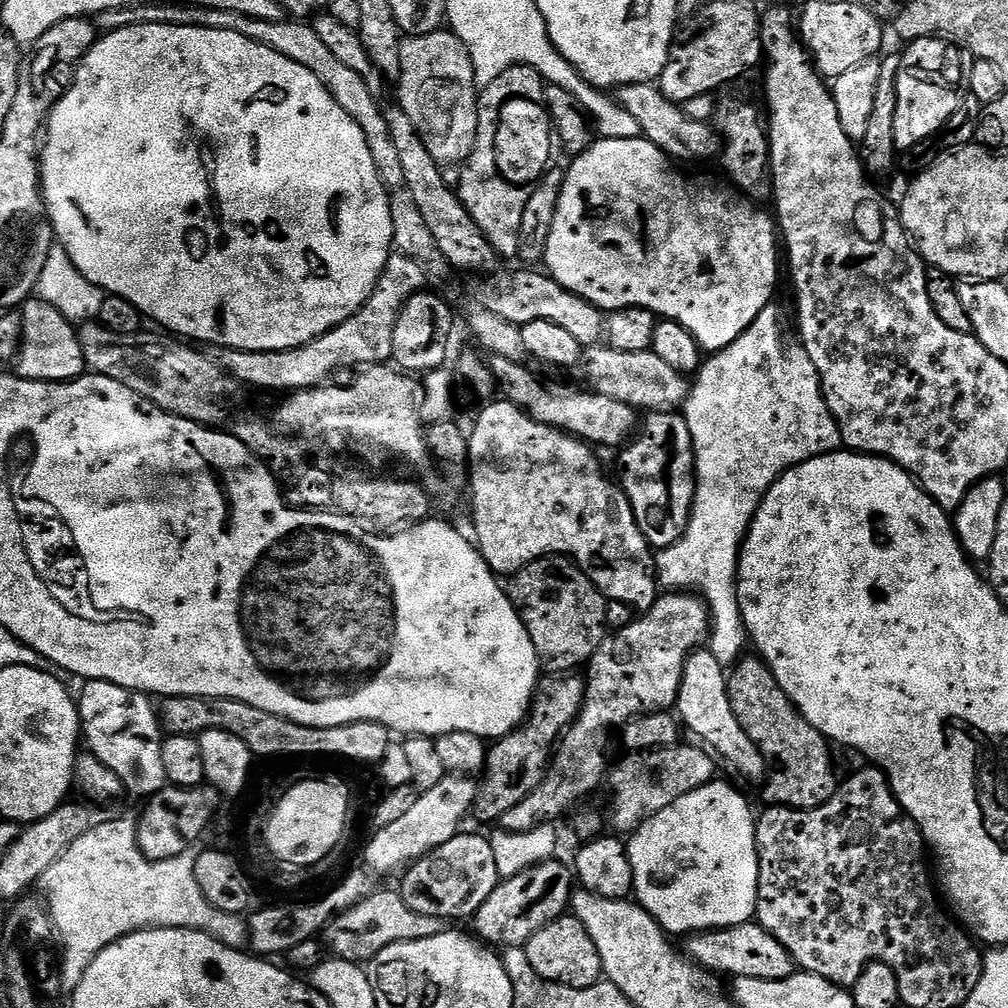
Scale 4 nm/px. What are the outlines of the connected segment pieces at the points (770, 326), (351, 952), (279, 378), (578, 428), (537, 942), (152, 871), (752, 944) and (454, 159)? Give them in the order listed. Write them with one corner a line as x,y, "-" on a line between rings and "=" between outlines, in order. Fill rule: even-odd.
773,302
764,307
762,314
758,314
758,318
754,318
754,322
733,344
726,346
720,352
709,355
701,363
699,371
695,373
688,399
682,405
682,415
686,426
690,426
690,438
696,455
696,493
692,503
692,513
688,519
686,530
680,535
678,542
674,542
668,548
659,549
654,556
656,579
661,589
675,590
680,594
695,594
707,604
710,617
710,650
714,654
714,658
718,658
718,662
725,666
735,665
741,659
742,653
740,651
744,648
744,640
746,644
744,620
740,617
740,607
736,597
736,563
740,560
740,545
744,543
744,536
748,533
748,527
752,525
752,515
758,510
758,506
764,495
770,490
770,486
774,486
774,482
782,473
790,471
794,466
807,460
825,456
827,452
835,452
842,444
836,419
832,417
824,401
824,390
820,387
820,375
814,362
810,362
806,350
799,343
784,344
784,328
780,325
778,304
=
377,890
352,908
333,916
322,933
322,940
333,957
363,965
373,960
382,950
386,950
386,946
414,942
422,938
434,938
445,931
445,928
445,921
430,918
430,914
417,914
416,911
410,910
410,906
406,906
399,891
=
393,254
389,256
382,270
372,297
349,320
343,320
326,334
302,346
286,350
255,352
216,346
211,349
212,356
220,370
231,373
244,384
246,382
254,388
265,388
268,392
291,394
321,387
327,381
324,380
327,376
332,376
343,368
359,369
361,366
380,366
385,363
386,342
391,341
394,334
396,315
404,309
404,304
415,292
425,291
424,282
426,275
418,262
=
491,357
490,367
495,383
504,391
501,392
503,399
519,406
530,418
551,428
558,428
561,432
567,432
578,440
593,446
601,444
604,448
619,449
629,443
637,431
637,409
626,402
614,402
614,398
606,398
591,390
571,392
568,388
551,388
531,372
528,364
515,364
506,358
=
571,914
562,915
542,926
542,930
535,932
523,945
523,949
536,973
555,984
589,988
601,983
604,976
602,958
598,958
598,946
594,946
594,938
586,934
586,926
582,926
582,922
578,922
578,918
=
123,818
111,820
102,826
94,826
90,834
82,834
78,842
69,846
38,881
39,887
44,887
42,896
46,901
48,915
52,918
52,927
58,937
59,947
62,949
62,959
58,967
60,982
65,989
75,990
79,986
90,962
94,962
94,958
102,950
106,950
106,946
118,942
131,932
143,932
145,928
189,928
195,932
204,932
227,948
248,948
248,926
245,917
226,914
218,910
218,906
210,906
202,890
198,890
198,878
194,878
197,853
189,850
174,858
148,860
138,846
136,826
135,819
=
749,922
730,926
729,928
714,928
711,932
694,932
682,944
682,951
692,963
704,968
707,972
719,974
721,977
762,978
763,980
781,980
797,971
792,955
770,934
759,922
=
451,30
401,39
398,87
398,107
406,110
437,164
463,165
474,150
480,102
474,64
462,41

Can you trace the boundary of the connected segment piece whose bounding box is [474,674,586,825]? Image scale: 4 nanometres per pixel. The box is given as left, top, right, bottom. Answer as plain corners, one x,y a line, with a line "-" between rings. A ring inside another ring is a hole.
580,674
541,675
524,723
510,734
500,737
488,749
488,762
482,776
484,784
482,780
482,791
477,795
474,805
474,816
476,812
482,823
495,825
502,814
514,810
514,806
526,802
526,798
538,790
553,759
552,743
556,739
557,743
565,735
566,729
579,716
580,708
584,705
585,683
585,677

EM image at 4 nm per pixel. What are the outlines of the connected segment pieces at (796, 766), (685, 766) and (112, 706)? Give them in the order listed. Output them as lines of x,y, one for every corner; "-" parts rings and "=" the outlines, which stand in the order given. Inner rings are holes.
741,659
727,673
727,678
734,718
738,718
750,742
764,756
765,765
772,767
773,764
776,767
773,772
771,769
767,773
766,783
763,785
763,803
777,808
801,810
825,804
838,787
838,768
834,763
834,756
832,760
833,749
829,740
821,732
814,730
810,722
806,722
804,715
793,706
792,699
782,690
782,686
778,686
774,674
763,660
=
684,743
670,748
634,752
625,755
625,760
618,761
613,768
611,765
606,776
608,820
618,831
625,834
635,832
644,821
658,814
658,810
666,810
670,802
678,802
678,798
717,779
717,761
703,747
=
89,680
83,685
84,689
81,690
80,696
78,692
78,707
80,710
80,727
82,729
83,739
88,740
91,755
97,756
106,766
110,766
110,770
114,770
114,774
118,774
118,778
122,778
122,786
125,793
131,794
133,792
136,796
144,796
143,798
151,798
159,794
161,790
168,784
166,778
166,770
162,767
162,729
160,726
160,719
158,717
157,709
154,704
151,704
149,697
143,692
133,692
131,688
123,688
117,684
111,684
105,680

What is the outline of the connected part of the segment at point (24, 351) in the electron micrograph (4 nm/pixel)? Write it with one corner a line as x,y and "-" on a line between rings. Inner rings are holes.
39,298
25,300
19,314
22,318
22,342
20,355
14,361
15,375
24,380
41,380
47,384
66,384
85,375
80,333
75,323

